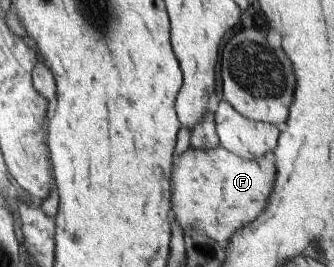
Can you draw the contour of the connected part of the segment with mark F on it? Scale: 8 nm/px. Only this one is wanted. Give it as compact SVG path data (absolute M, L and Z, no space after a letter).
M191 145L184 152L175 155L172 163L172 172L170 173L172 187L172 196L170 197L171 218L174 218L183 233L187 230L201 232L225 248L235 231L255 219L264 210L272 192L271 183L274 183L275 176L276 165L272 155L246 160L227 151L221 145L208 150L193 148Z

